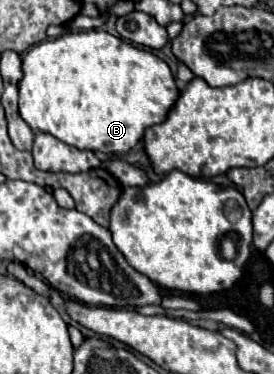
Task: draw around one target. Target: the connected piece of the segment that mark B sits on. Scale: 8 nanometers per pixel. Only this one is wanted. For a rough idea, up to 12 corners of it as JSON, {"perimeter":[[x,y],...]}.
{"perimeter":[[69,32],[23,56],[19,114],[127,152],[179,90],[151,50]]}

